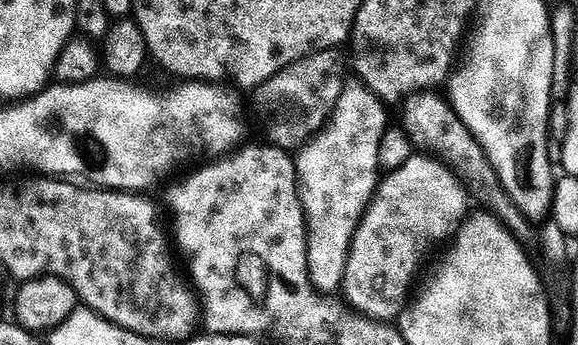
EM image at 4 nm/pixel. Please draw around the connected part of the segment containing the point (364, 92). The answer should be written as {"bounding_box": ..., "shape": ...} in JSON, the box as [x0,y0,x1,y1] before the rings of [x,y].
{"bounding_box":[295,81,388,292],"shape":[[[360,81],[347,82],[325,127],[301,148],[300,157],[297,156],[295,167],[299,195],[305,211],[310,279],[320,292],[335,292],[335,288],[343,284],[351,243],[380,182],[379,151],[381,139],[388,129],[386,115],[386,107],[377,95],[371,93]]]}

